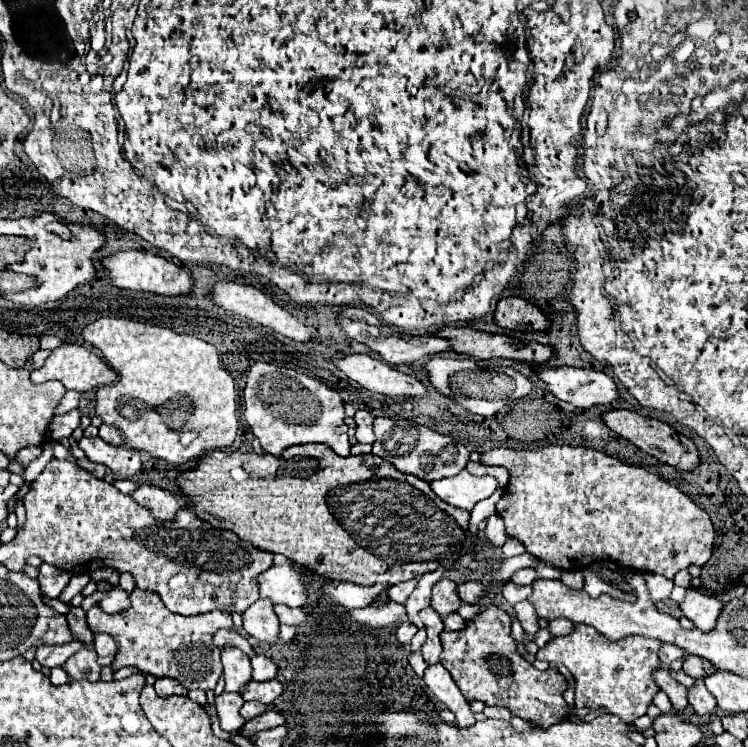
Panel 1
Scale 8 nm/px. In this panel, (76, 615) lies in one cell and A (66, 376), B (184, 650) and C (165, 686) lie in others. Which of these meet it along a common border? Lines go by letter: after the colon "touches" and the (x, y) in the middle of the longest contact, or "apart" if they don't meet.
A: apart
B: touches (87, 624)
C: apart

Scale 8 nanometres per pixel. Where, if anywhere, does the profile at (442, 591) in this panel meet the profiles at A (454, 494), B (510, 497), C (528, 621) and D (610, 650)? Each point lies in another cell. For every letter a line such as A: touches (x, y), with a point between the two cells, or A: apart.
A: apart
B: apart
C: apart
D: apart

